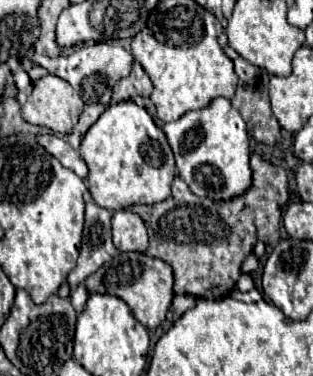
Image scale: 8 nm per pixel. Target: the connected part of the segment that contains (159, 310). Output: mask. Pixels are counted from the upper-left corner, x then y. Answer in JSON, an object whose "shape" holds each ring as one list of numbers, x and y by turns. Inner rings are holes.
{"shape":[[119,252,115,258,101,266,95,274,85,280,89,292,113,294,129,304,135,318,149,330,155,330,167,316,173,302,173,268,159,260,141,252]]}

